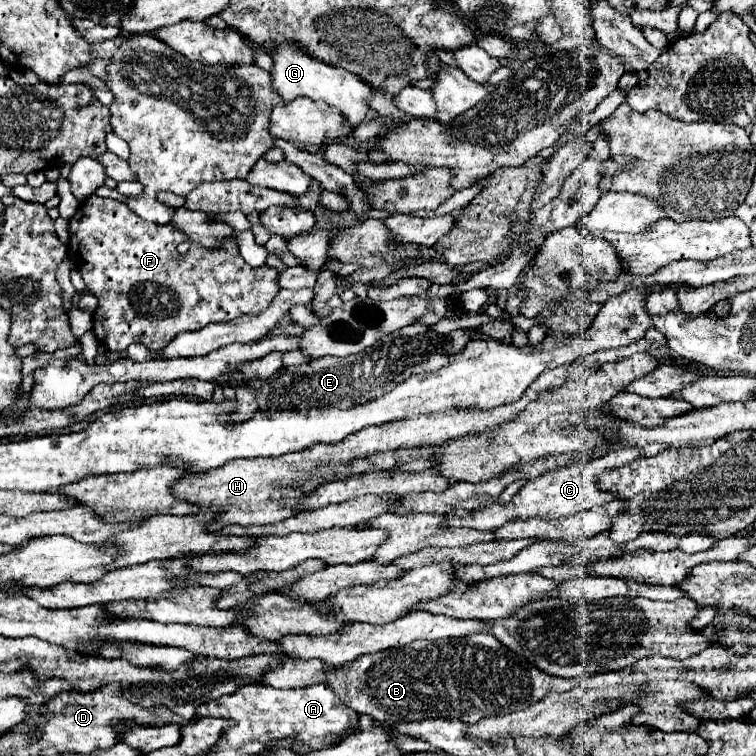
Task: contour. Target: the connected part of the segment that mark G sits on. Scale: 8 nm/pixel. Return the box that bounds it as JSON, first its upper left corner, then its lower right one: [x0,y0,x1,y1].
[272,43,370,127]

